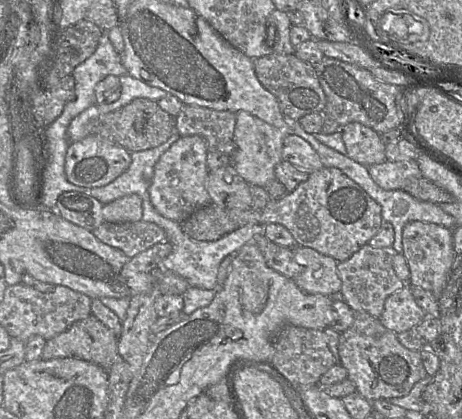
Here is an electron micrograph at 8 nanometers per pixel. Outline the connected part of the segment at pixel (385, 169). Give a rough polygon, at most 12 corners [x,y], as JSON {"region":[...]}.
{"region":[[414,159],[373,164],[368,172],[385,190],[422,177]]}

